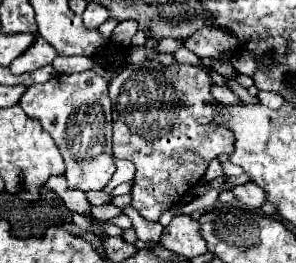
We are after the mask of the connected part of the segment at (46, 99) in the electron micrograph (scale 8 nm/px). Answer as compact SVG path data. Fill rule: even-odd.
M94 71L54 75L46 83L28 87L20 99L20 107L26 115L40 119L44 131L52 135L64 157L64 175L72 189L94 191L106 187L116 165L112 155L112 103L104 77Z

